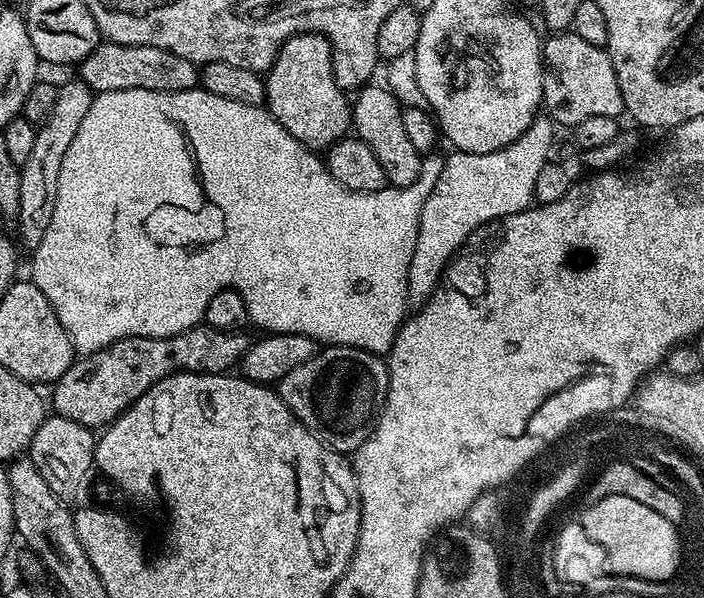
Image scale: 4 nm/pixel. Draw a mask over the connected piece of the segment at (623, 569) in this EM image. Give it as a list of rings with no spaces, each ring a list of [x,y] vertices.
[[[611,496],[598,502],[588,504],[585,512],[578,516],[578,523],[589,536],[597,549],[604,551],[608,564],[620,576],[633,576],[636,580],[668,580],[677,575],[681,567],[681,537],[671,519],[661,509],[642,506],[642,502],[634,502],[634,498]]]

